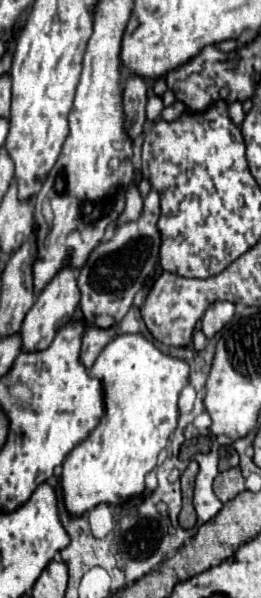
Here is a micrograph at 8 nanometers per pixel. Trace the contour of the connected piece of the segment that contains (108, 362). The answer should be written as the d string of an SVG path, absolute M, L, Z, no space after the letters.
M120 334L106 344L106 348L96 358L94 366L88 370L92 378L98 378L104 388L104 416L96 430L78 444L64 460L62 466L62 494L64 506L72 516L84 516L88 510L100 504L118 506L128 498L140 496L144 492L144 478L156 466L158 454L164 450L168 436L176 430L178 422L178 394L188 384L188 364L162 354L152 342L142 334Z

